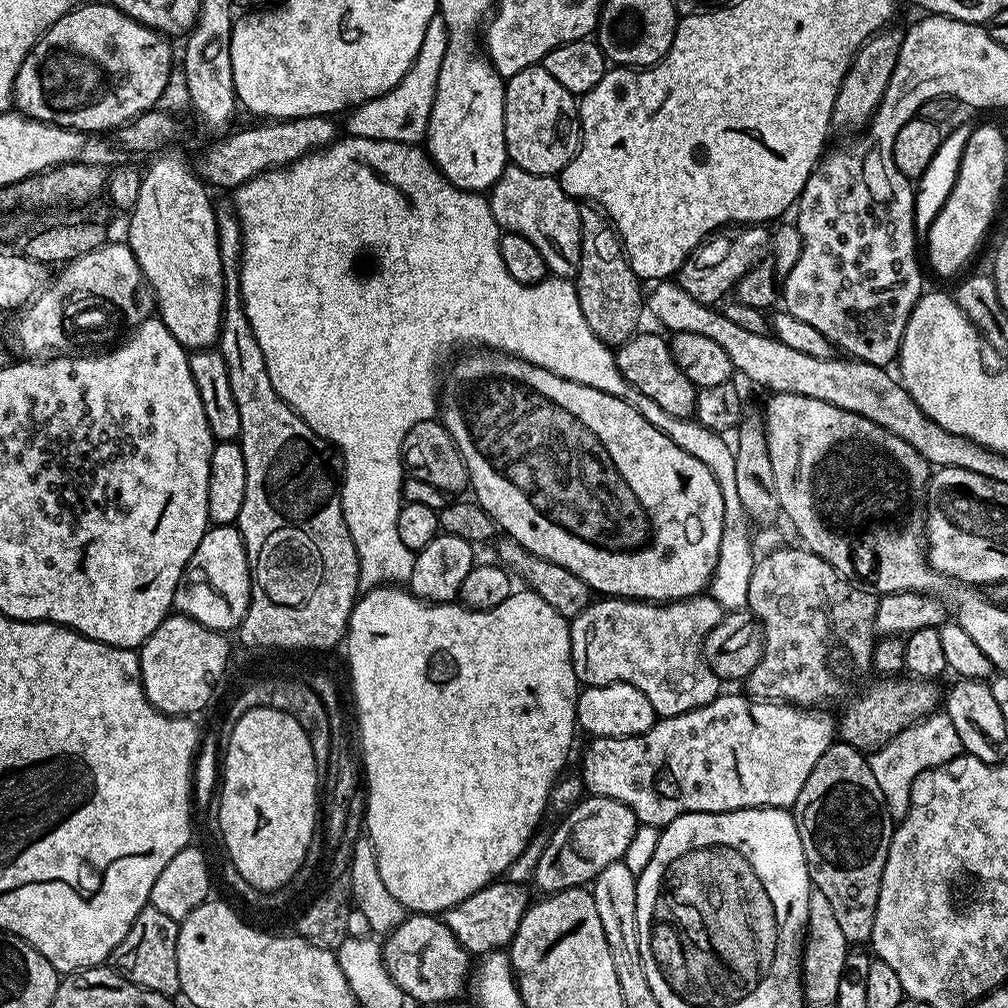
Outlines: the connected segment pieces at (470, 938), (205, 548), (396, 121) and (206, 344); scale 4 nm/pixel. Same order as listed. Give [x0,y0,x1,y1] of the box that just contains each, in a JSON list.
[[442,878,529,954],[174,524,252,634],[342,14,448,144],[126,152,224,350]]

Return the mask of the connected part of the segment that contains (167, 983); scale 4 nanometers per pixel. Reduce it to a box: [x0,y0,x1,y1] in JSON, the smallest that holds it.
[110,906,180,997]

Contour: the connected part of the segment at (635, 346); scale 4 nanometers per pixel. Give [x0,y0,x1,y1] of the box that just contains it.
[615,331,696,420]

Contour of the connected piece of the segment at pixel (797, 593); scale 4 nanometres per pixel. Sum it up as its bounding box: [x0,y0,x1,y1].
[746,546,942,750]

